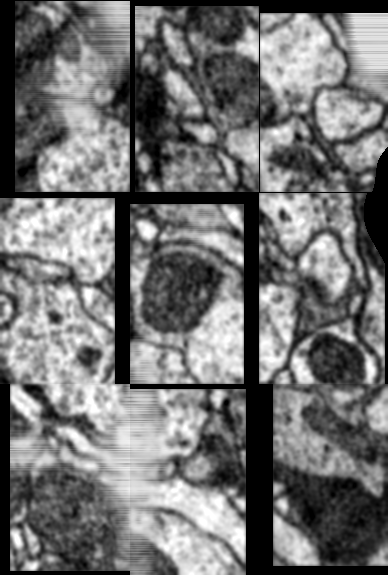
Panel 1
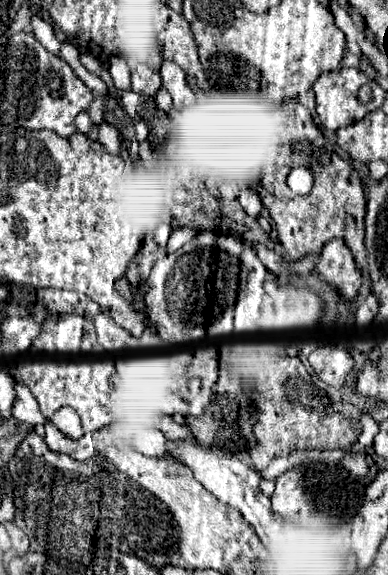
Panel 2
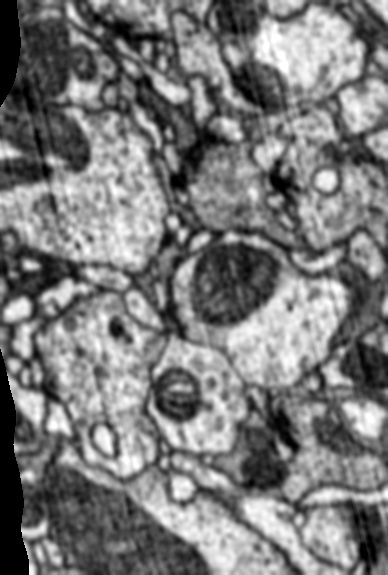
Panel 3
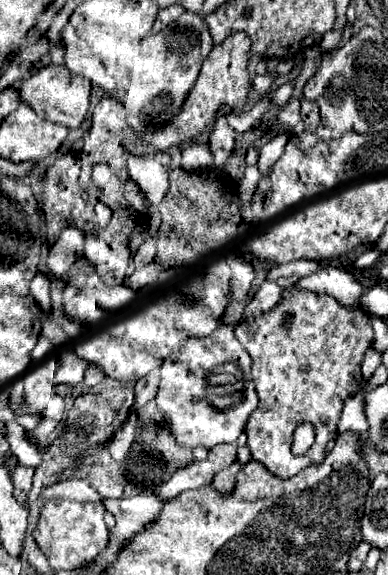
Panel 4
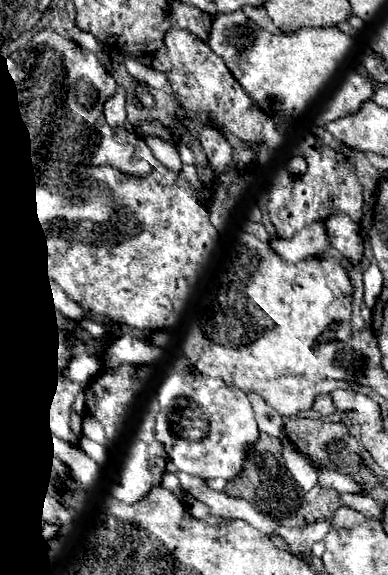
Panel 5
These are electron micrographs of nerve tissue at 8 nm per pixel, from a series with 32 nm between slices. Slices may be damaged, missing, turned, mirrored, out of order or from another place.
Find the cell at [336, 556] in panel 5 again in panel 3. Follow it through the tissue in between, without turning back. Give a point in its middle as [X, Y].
[335, 534]

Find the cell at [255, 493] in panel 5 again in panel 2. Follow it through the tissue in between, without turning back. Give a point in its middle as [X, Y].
[227, 426]

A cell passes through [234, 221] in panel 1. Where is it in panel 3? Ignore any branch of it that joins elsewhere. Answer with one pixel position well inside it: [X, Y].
[277, 201]

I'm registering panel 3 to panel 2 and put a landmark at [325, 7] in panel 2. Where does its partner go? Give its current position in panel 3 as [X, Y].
[351, 18]

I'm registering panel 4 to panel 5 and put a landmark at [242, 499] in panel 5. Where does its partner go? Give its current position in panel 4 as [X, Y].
[181, 467]

